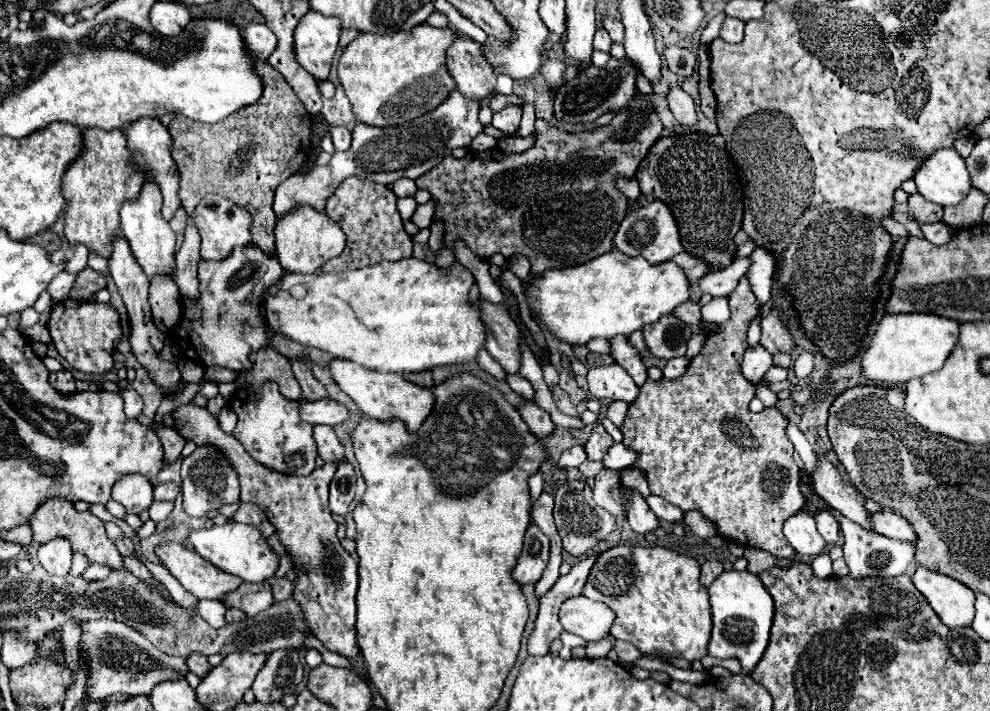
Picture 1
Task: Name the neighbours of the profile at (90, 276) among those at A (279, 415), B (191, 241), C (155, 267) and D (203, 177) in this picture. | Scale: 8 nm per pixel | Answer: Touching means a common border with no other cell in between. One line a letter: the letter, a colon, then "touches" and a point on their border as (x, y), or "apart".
A: apart
B: apart
C: apart
D: apart

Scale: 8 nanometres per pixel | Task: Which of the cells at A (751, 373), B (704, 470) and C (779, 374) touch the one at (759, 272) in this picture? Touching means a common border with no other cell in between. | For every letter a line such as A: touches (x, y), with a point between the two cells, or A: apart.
A: apart
B: touches (753, 291)
C: apart

